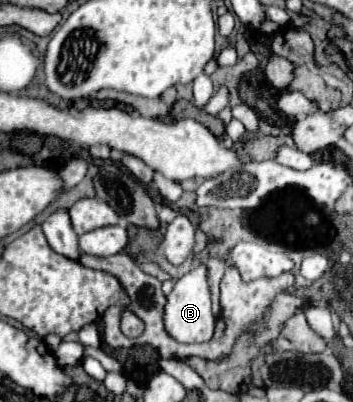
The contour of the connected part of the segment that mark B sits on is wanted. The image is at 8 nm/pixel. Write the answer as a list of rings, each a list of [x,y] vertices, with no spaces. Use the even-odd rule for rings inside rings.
[[[198,265],[174,283],[174,289],[168,295],[168,303],[166,303],[166,311],[164,311],[164,325],[166,325],[166,331],[180,343],[204,343],[204,341],[212,339],[214,321],[216,319],[212,315],[208,267]]]

